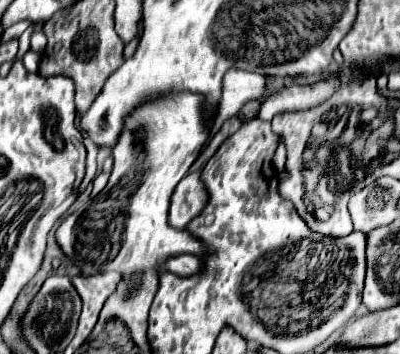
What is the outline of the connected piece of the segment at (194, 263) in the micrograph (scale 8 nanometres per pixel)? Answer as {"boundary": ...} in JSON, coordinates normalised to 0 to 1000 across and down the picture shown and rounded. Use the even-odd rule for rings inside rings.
{"boundary":[[[445,720],[445,726],[430,726],[425,737],[415,737],[415,760],[450,782],[490,777],[505,766],[505,754],[510,754],[510,737],[485,720]]]}

